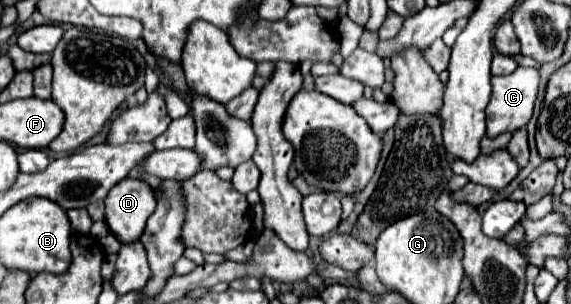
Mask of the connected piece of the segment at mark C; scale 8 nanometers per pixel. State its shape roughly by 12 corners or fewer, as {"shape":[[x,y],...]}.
{"shape":[[538,70],[492,78],[486,136],[520,130],[532,118]]}

